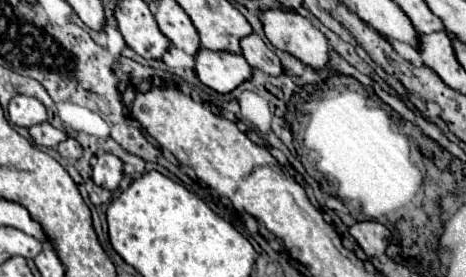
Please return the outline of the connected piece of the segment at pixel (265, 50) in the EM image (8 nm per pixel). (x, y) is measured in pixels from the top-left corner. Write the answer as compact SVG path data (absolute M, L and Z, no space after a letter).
M249 33L247 37L243 37L241 55L255 69L261 69L269 75L281 75L283 73L279 57L261 41L261 37L257 33Z

